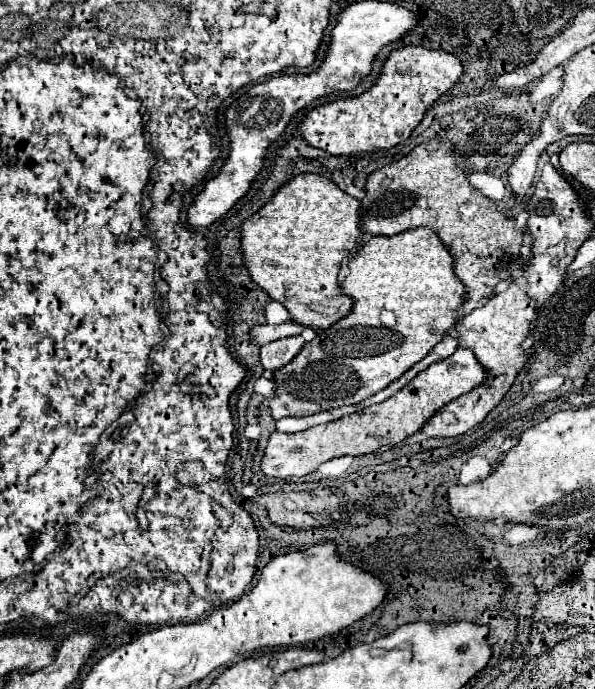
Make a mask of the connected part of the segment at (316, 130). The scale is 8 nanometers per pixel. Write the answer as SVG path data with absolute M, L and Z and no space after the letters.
M403 46L391 50L385 58L377 82L359 96L337 98L307 112L299 124L303 140L315 148L323 148L333 156L349 156L361 152L389 150L409 138L411 130L421 122L425 110L461 78L461 62L443 50L427 50L423 46Z

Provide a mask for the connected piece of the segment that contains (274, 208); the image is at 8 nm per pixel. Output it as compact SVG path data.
M305 172L285 182L271 200L263 204L255 214L241 222L241 254L243 268L249 272L253 282L263 288L269 298L281 302L291 318L303 326L323 330L335 324L339 318L349 314L351 300L339 290L339 264L357 248L359 230L359 200L345 194L335 182L321 174Z

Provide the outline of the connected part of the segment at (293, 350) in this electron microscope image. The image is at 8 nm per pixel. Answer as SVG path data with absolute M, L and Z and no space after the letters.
M289 336L289 338L281 338L281 340L261 346L259 358L261 358L263 368L275 370L279 366L285 366L291 358L295 358L295 354L301 350L303 344L305 344L303 336Z

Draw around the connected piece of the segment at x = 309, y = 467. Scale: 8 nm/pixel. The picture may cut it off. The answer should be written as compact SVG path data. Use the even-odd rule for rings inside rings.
M457 348L455 354L431 364L427 370L419 372L407 386L403 386L397 394L369 406L361 412L347 414L339 420L309 428L297 434L283 434L273 432L269 436L265 456L261 460L261 472L275 478L291 478L291 476L305 476L317 470L319 464L339 458L339 456L361 456L369 452L377 452L383 446L397 446L407 436L415 434L423 428L423 424L435 414L441 406L451 402L453 398L473 390L485 380L485 370L477 362L475 354L465 348Z

